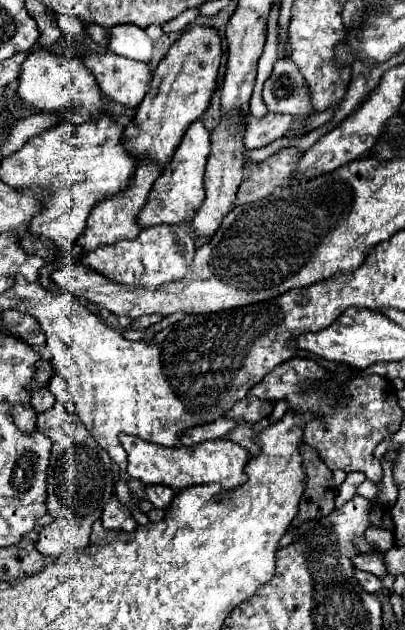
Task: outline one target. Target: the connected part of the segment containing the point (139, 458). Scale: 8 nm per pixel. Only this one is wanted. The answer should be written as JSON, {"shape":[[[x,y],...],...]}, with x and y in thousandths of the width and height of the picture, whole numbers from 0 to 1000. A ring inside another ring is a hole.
{"shape":[[[301,689],[296,702],[316,721],[321,759],[351,762],[356,768],[405,768],[430,778],[449,778],[449,775],[469,775],[469,771],[489,771],[489,768],[543,768],[548,781],[553,781],[553,778],[602,768],[602,762],[607,762],[602,740],[612,733],[612,714],[563,695],[514,698],[514,702],[474,708],[474,711],[459,711],[459,708],[410,711],[410,708],[390,708],[390,705],[365,705],[360,698],[346,698],[346,695],[316,692],[316,689]]]}

